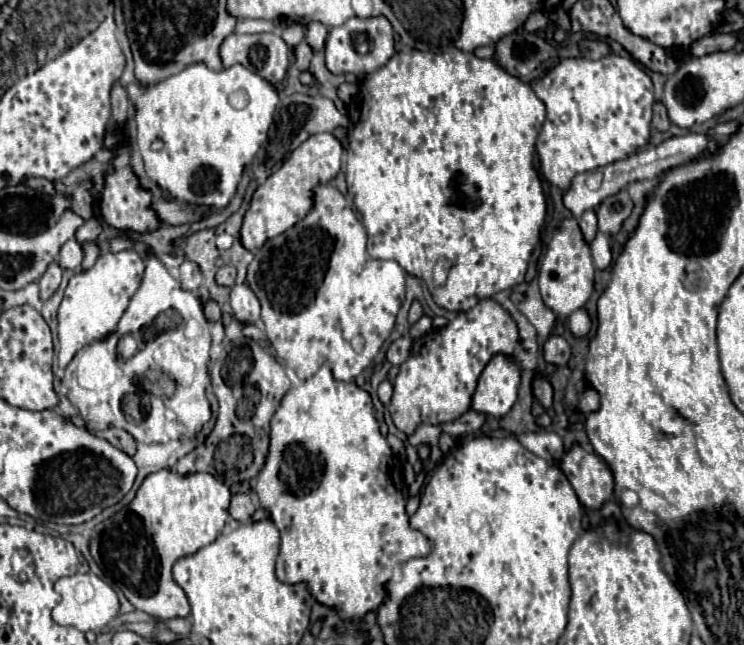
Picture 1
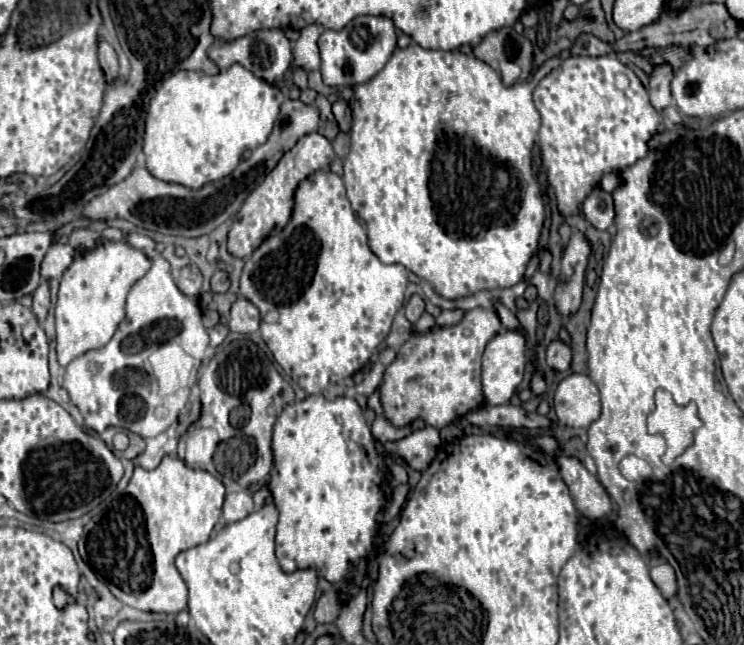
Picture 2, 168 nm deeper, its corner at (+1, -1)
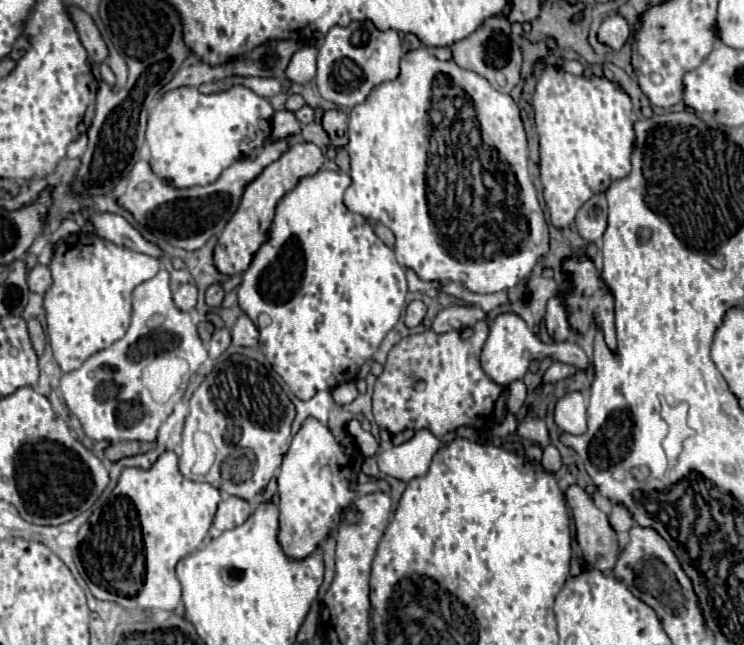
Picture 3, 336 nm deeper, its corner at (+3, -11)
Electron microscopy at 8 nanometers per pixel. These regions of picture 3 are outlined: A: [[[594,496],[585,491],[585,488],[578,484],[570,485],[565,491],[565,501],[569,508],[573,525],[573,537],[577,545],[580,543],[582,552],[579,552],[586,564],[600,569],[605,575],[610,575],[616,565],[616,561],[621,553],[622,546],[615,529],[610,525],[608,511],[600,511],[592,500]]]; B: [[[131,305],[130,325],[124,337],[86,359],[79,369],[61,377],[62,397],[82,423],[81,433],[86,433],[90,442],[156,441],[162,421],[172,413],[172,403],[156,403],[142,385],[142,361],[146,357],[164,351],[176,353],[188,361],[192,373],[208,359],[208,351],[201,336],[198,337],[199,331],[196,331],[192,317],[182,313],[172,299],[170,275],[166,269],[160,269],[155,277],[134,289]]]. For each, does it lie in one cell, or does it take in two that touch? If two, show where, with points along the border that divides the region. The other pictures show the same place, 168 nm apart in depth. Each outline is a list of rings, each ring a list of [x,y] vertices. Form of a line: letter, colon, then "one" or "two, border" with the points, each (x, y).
A: one
B: one

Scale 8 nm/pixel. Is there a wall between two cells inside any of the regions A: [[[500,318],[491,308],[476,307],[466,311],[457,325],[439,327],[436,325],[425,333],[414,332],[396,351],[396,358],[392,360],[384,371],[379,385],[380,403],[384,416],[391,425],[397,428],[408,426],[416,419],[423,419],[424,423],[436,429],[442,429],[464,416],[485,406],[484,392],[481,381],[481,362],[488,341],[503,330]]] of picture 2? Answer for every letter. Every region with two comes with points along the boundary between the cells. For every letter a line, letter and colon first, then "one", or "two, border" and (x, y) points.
A: one

